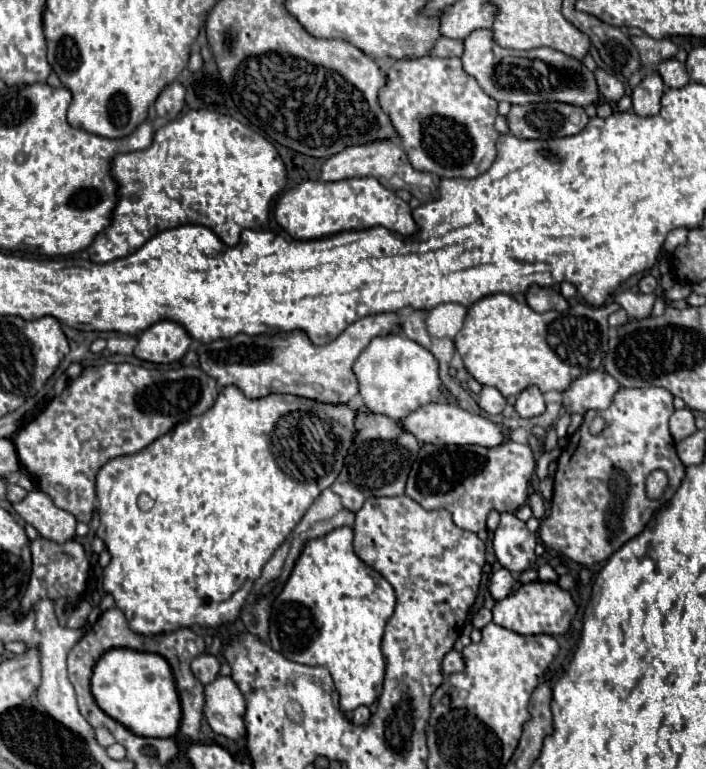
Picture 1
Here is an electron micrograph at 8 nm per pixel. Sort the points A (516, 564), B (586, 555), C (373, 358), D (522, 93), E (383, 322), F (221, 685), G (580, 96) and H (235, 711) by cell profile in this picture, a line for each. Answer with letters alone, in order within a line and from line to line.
A
B
C
D G
E
F H

